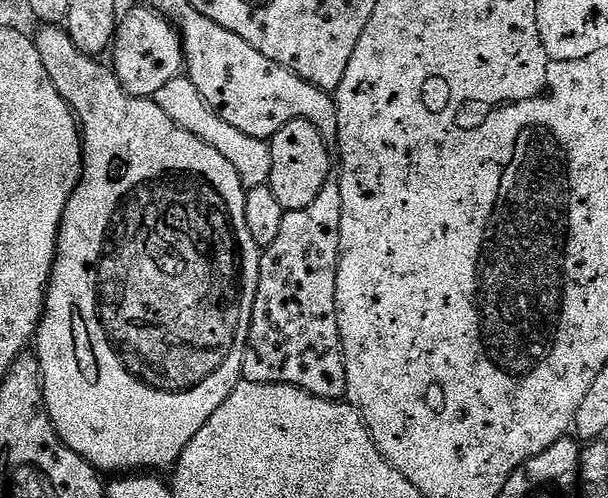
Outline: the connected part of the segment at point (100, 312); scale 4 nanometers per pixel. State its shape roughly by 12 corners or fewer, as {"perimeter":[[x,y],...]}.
{"perimeter":[[34,33],[78,118],[34,338],[58,435],[168,471],[242,380],[234,167]]}

